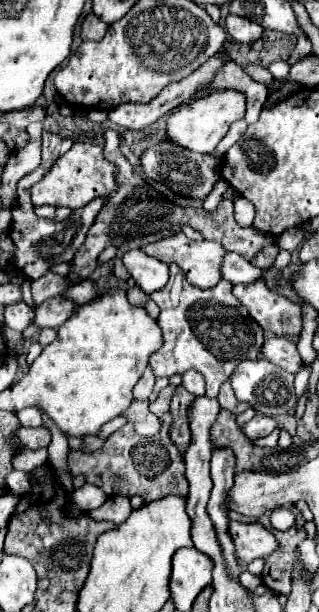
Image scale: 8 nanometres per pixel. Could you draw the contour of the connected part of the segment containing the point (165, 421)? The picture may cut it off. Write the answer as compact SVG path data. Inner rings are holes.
M166 387L160 391L158 399L150 403L150 411L162 419L162 431L158 437L140 437L134 429L132 423L126 423L120 427L116 433L112 433L104 447L94 451L94 453L82 453L82 451L70 451L68 455L68 465L74 475L86 475L86 481L100 487L106 495L140 495L144 497L146 503L160 499L168 493L176 495L188 495L188 481L184 477L184 459L180 449L172 443L170 439L170 425L172 425L172 415L168 415L170 399L172 399L174 387ZM102 465L106 467L106 473L102 473ZM122 477L124 487L116 487L116 479Z

